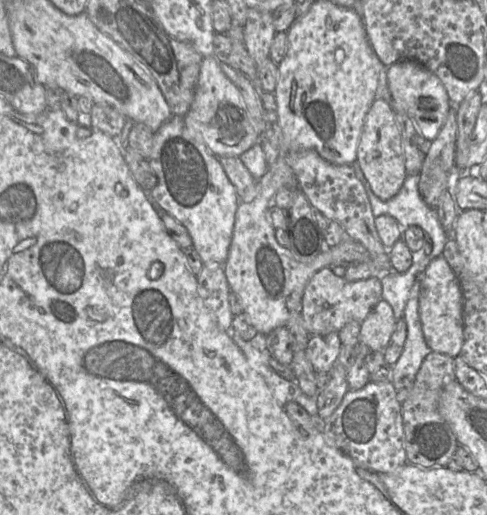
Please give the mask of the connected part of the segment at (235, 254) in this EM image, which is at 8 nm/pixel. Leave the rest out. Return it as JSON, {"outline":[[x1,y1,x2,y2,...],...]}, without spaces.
{"outline":[[286,161,269,166,266,174,257,179,257,195,251,202,240,201,228,258,223,265,230,291,240,297,243,313,264,335,277,327,286,326,292,314,302,313,302,298,307,283,317,271,332,265,332,248,320,253,313,261,303,263,290,249,276,241,275,228,268,220,268,208,269,202,281,189,299,189,297,177]]}

